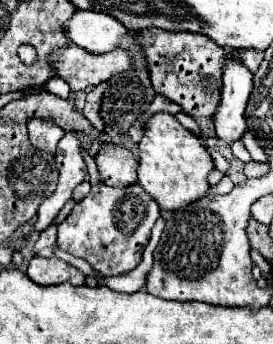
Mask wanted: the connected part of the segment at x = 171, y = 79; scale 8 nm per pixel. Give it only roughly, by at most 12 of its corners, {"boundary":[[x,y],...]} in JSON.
{"boundary":[[138,30],[152,112],[210,118],[226,52],[202,34]]}

